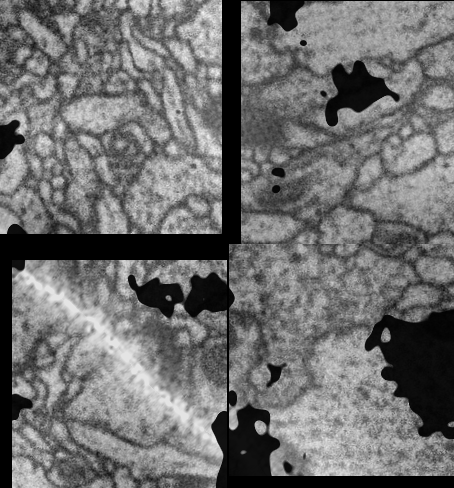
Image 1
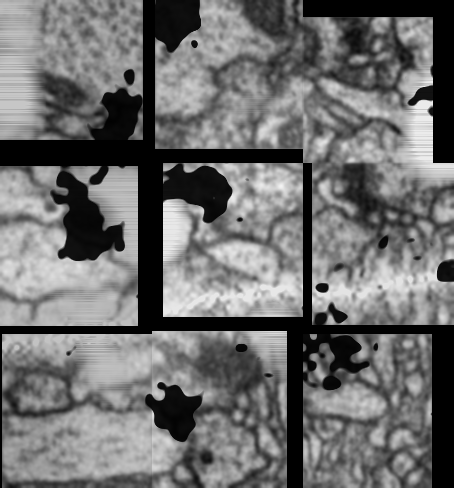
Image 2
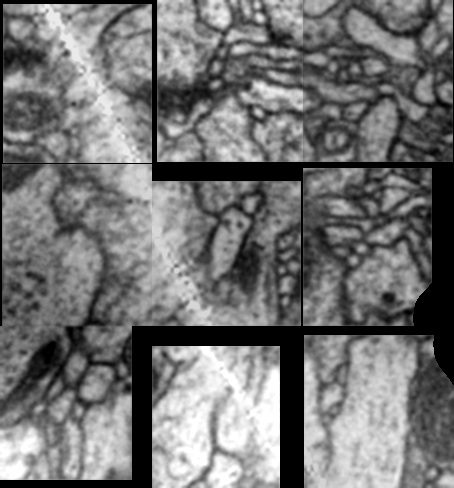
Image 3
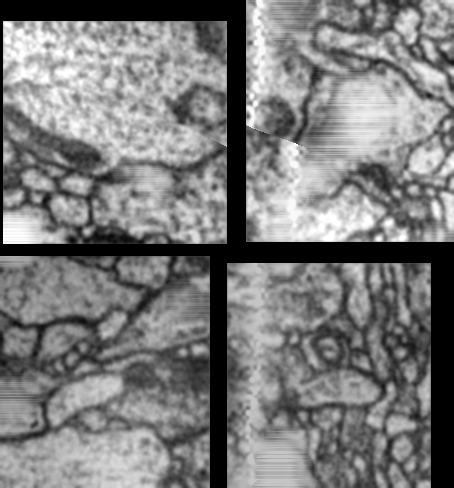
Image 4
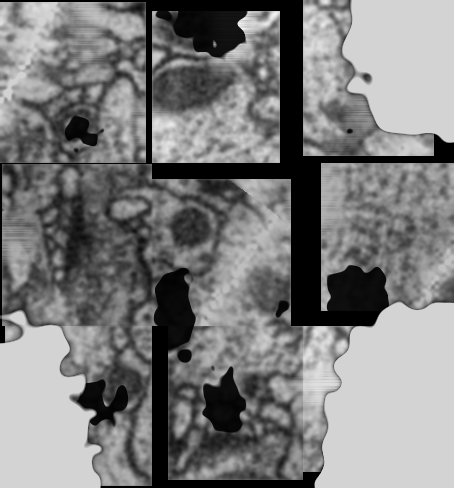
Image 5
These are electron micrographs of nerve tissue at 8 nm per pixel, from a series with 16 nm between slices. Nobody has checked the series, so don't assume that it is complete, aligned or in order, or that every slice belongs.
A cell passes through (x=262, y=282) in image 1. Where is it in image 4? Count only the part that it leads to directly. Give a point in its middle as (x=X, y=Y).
(x=212, y=211)

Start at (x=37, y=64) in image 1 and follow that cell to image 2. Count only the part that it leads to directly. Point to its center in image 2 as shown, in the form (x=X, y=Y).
(x=402, y=463)

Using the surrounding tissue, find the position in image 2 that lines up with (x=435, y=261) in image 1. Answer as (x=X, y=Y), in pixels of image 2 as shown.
(x=51, y=182)

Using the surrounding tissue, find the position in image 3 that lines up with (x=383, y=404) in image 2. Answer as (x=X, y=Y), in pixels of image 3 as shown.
(x=387, y=100)

